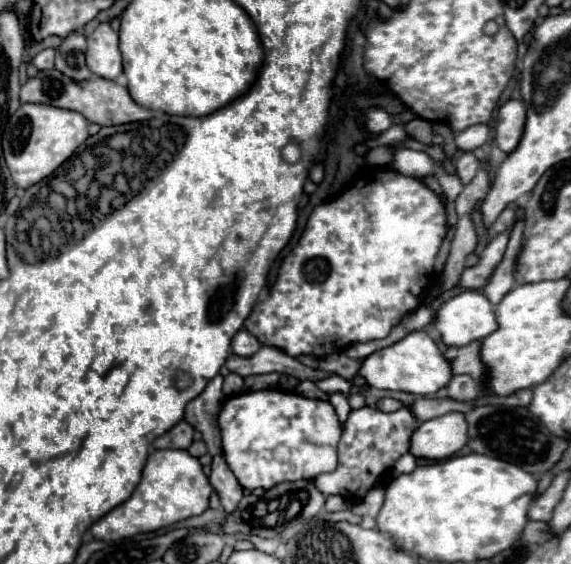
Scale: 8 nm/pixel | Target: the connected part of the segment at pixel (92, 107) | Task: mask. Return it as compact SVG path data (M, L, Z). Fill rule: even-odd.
M45 70L45 72L39 72L37 78L27 80L27 84L21 86L21 102L51 104L55 108L81 112L89 122L95 122L99 126L115 126L115 124L127 124L127 122L139 122L139 120L151 118L151 110L139 106L129 96L125 86L117 86L115 82L105 78L73 82L67 76L63 76L59 70Z

